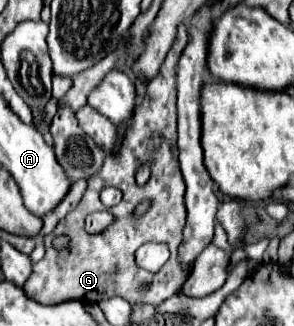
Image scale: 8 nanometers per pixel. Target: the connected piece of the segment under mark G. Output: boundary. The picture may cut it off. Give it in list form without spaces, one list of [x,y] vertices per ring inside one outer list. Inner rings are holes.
[[[180,23],[174,45],[170,47],[158,75],[148,85],[148,95],[138,103],[132,115],[120,153],[106,159],[102,171],[94,175],[94,179],[90,179],[82,203],[72,213],[68,213],[66,219],[60,221],[50,235],[44,235],[46,255],[42,261],[34,265],[34,271],[24,285],[26,295],[36,299],[38,303],[42,305],[58,305],[66,301],[98,303],[102,299],[120,295],[132,305],[156,307],[170,295],[178,293],[186,283],[188,277],[182,275],[182,267],[178,267],[178,243],[182,243],[182,227],[186,225],[186,205],[184,205],[186,185],[180,173],[178,147],[176,147],[176,63],[186,43],[188,43],[188,29],[184,23]],[[148,157],[152,157],[152,175],[144,187],[138,187],[134,181],[134,171]],[[104,187],[120,189],[124,193],[122,203],[116,207],[104,207],[98,197]],[[142,201],[150,201],[150,209],[144,215],[136,215],[134,209]],[[94,211],[112,213],[114,225],[108,225],[98,235],[86,233],[84,219]],[[56,235],[70,235],[72,249],[56,251],[52,247],[52,239]],[[148,241],[166,243],[172,253],[168,263],[156,273],[144,271],[134,263],[134,251]],[[112,279],[126,281],[130,283],[130,287],[112,287]]]

